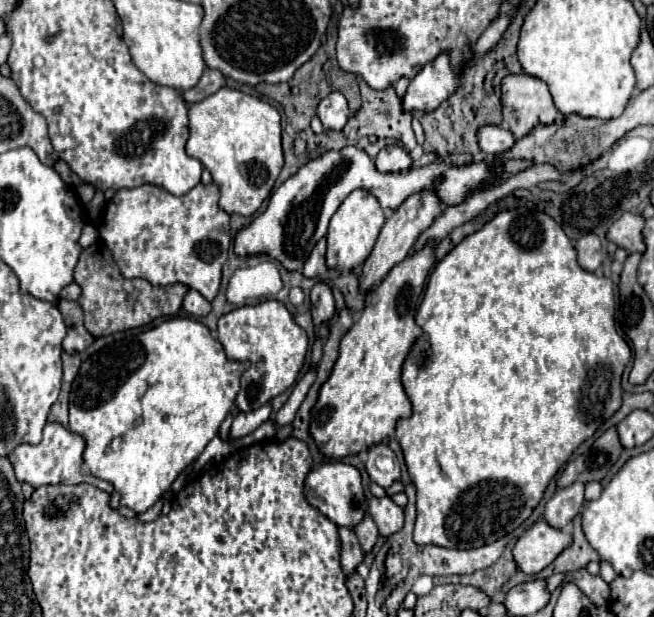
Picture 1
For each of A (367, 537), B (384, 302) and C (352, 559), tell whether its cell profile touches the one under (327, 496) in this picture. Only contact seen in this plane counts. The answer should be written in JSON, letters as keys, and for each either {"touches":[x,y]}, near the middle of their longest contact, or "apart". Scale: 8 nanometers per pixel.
{"A":{"touches":[360,522]},"B":{"touches":[334,460]},"C":{"touches":[347,527]}}

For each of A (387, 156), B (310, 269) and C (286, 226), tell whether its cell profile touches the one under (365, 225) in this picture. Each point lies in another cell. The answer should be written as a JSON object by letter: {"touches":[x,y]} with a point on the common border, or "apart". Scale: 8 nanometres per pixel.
{"A":"apart","B":{"touches":[325,254]},"C":{"touches":[347,196]}}

